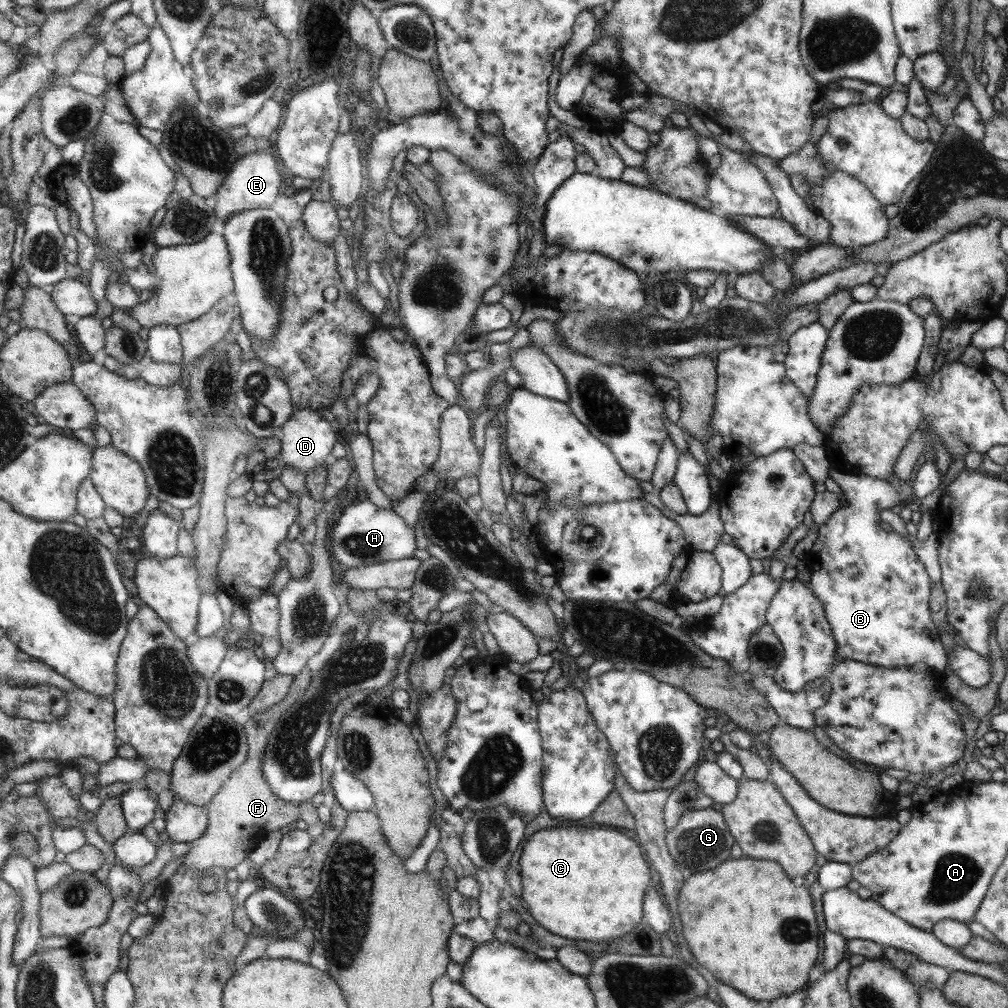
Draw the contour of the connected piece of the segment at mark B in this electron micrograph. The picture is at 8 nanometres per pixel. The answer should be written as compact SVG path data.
M830 468L829 477L836 481L847 497L848 504L841 506L826 523L819 526L817 539L809 553L812 560L809 587L817 599L823 602L826 618L837 642L837 660L852 659L883 667L912 667L923 662L929 668L944 672L948 667L948 655L940 640L938 630L930 618L930 575L922 560L916 560L915 547L900 533L884 532L880 512L900 507L900 491L884 479L864 475L844 474Z

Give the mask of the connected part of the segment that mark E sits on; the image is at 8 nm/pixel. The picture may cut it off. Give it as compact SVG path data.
M252 152L242 156L226 176L224 183L216 190L216 215L222 223L242 210L272 208L272 202L278 196L282 176L276 168L276 158L268 152Z

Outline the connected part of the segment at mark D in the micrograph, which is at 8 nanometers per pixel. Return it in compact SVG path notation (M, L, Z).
M310 407L296 409L290 420L282 426L279 437L281 442L280 460L306 474L312 469L316 469L318 465L326 464L324 458L330 454L332 446L336 444L336 432L332 430L332 426L324 420L317 410Z

